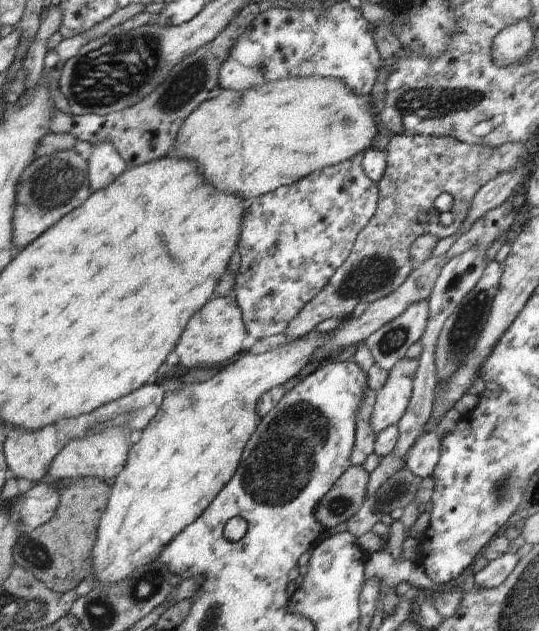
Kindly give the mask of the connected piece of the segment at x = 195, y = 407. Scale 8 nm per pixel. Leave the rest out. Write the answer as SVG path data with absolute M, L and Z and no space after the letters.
M311 330L307 332L305 336L297 336L291 343L287 343L282 347L277 349L266 351L265 353L251 354L249 352L244 352L238 359L232 364L228 364L225 368L220 369L213 378L200 383L187 383L185 384L183 380L179 380L179 377L168 378L164 381L166 390L164 392L164 398L159 410L157 411L157 416L151 420L151 424L144 428L141 432L141 439L132 444L129 448L129 454L127 454L127 460L125 460L125 466L121 468L121 472L117 474L115 480L110 482L110 496L108 503L106 504L106 509L101 515L100 523L98 524L97 538L95 544L93 545L93 550L91 551L90 557L93 560L93 574L95 576L96 582L99 584L117 584L121 580L128 578L133 571L136 571L139 567L146 564L157 561L161 550L164 548L165 544L169 544L170 540L173 540L180 532L183 532L189 524L193 524L194 520L197 520L198 516L207 508L213 499L217 496L218 492L233 478L239 463L241 462L241 457L243 456L243 449L247 444L247 441L255 430L257 430L257 425L261 420L261 417L257 413L257 402L260 401L261 396L267 393L267 390L271 388L277 388L281 384L285 384L287 380L291 380L294 376L299 374L300 370L305 367L310 360L315 357L315 353L327 342L328 334L324 332L319 332L317 330Z

